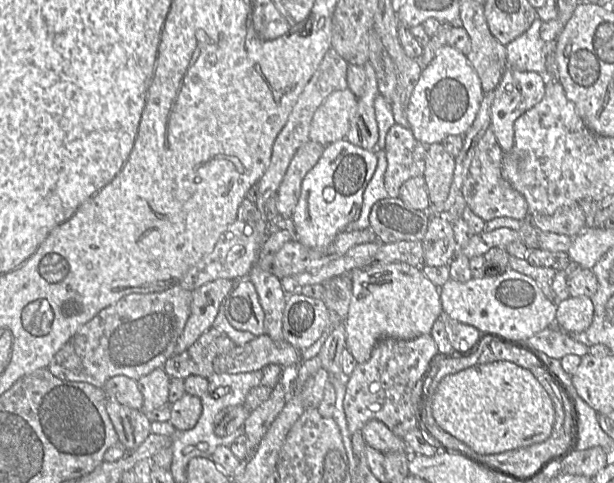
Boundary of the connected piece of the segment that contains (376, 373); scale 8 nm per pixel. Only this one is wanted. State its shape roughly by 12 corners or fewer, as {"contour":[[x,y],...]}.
{"contour":[[431,334],[382,338],[348,377],[351,434],[419,426]]}

